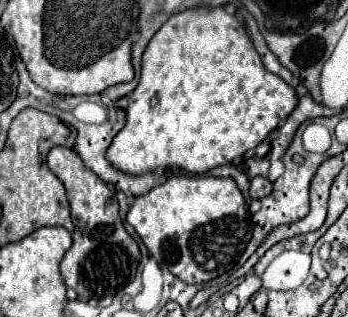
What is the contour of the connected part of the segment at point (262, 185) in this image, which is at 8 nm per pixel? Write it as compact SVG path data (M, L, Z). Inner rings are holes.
M253 177L253 179L251 179L251 189L249 189L249 193L251 193L253 199L263 199L263 197L267 197L267 195L271 193L271 189L273 189L273 183L271 183L267 177Z

